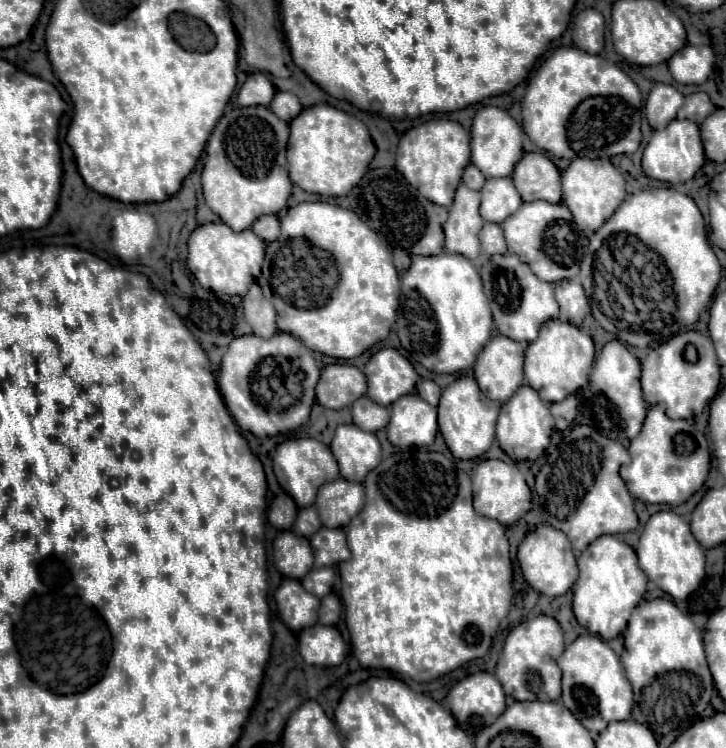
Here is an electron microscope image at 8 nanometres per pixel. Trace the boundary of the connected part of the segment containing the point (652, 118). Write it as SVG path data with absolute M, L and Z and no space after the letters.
M655 83L645 103L645 115L649 125L653 129L665 129L675 119L681 105L683 93L679 93L673 85Z

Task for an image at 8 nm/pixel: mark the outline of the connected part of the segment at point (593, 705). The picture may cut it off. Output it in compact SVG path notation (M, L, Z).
M595 635L577 637L561 655L559 667L563 671L561 703L583 723L589 731L603 731L611 721L627 721L633 709L631 683L613 649Z

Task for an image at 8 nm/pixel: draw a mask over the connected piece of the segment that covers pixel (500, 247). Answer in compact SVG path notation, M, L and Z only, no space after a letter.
M485 223L479 237L481 237L483 253L485 253L487 257L489 257L489 255L497 255L497 253L499 253L499 255L507 253L501 225L497 225L497 223Z

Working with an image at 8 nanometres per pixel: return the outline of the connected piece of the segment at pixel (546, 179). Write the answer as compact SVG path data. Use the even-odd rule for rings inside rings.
M525 153L513 171L513 183L523 201L561 201L561 175L547 155Z

